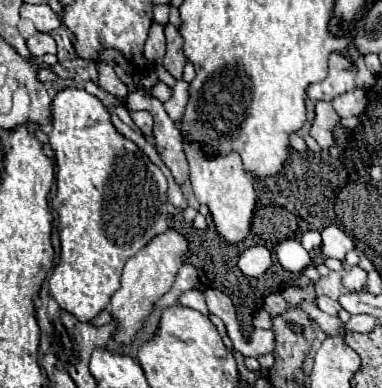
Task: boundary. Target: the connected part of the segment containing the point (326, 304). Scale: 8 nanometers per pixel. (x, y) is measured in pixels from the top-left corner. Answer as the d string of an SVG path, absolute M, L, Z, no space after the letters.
M321 296L321 298L317 300L317 306L319 306L319 310L323 310L323 312L327 312L327 314L331 314L331 316L337 316L339 310L341 310L341 304L339 304L337 300L329 298L329 296Z

